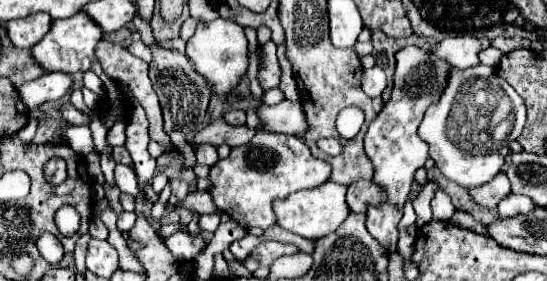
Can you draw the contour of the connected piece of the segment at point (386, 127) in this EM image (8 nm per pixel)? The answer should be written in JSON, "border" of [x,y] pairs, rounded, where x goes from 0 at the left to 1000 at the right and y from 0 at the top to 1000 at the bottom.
{"border":[[[740,164],[722,192],[726,235],[718,270],[718,320],[711,363],[704,363],[697,406],[675,441],[675,463],[667,477],[667,548],[686,591],[682,648],[700,662],[707,676],[711,712],[697,726],[693,740],[675,733],[671,747],[671,819],[704,875],[711,897],[722,897],[726,883],[726,790],[733,783],[733,740],[740,726],[740,705],[751,676],[751,648],[759,626],[759,605],[770,598],[781,569],[784,512],[766,484],[762,456],[777,406],[777,391],[803,363],[817,285],[824,256],[824,228],[795,206],[788,178],[773,178],[766,164]]]}

